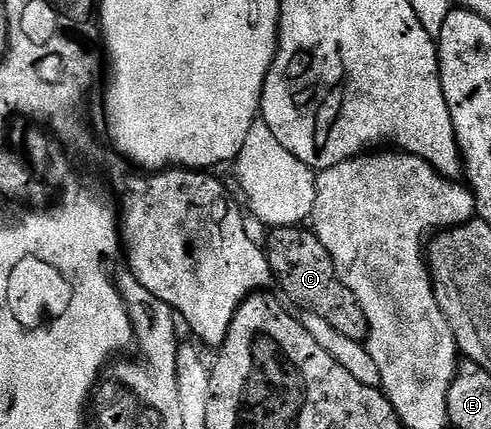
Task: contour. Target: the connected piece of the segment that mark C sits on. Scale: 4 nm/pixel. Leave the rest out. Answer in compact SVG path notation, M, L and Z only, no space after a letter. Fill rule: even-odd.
M281 226L270 231L265 241L265 253L276 283L283 285L283 290L300 306L300 311L321 316L332 328L337 328L341 336L349 336L349 340L366 343L367 321L365 312L361 312L361 304L357 304L357 296L341 284L337 272L333 268L331 254L321 244L321 240L310 228L299 226Z

